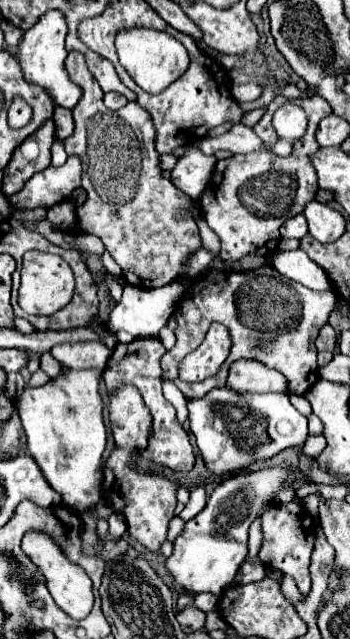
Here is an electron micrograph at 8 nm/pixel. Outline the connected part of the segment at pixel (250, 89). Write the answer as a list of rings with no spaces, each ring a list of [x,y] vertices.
[[[246,83],[246,85],[232,85],[230,91],[236,101],[256,101],[262,93],[262,87],[256,83]]]

